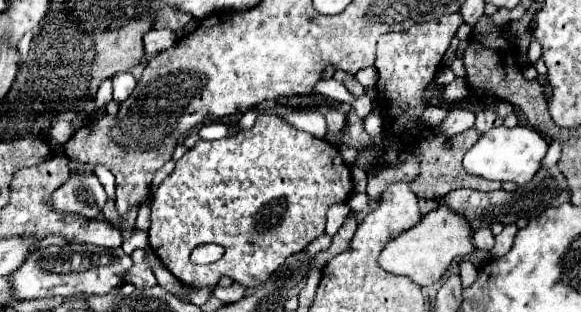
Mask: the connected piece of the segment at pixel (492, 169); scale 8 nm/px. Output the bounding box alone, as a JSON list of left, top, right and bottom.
[464,126,548,186]

